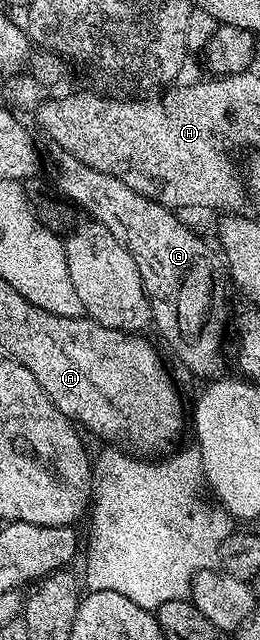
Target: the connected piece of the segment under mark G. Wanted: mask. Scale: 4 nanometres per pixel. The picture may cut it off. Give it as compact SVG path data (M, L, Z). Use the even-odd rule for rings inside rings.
M60 153L59 167L55 170L55 178L53 177L54 185L57 187L60 194L67 199L68 202L74 204L80 211L87 213L88 219L100 222L105 228L109 228L109 232L113 232L113 236L117 236L117 240L121 245L129 251L137 260L137 272L141 272L141 280L143 287L147 293L147 299L151 305L151 321L154 329L159 329L159 334L165 341L171 345L171 350L177 357L183 361L183 366L187 370L192 370L199 378L204 380L215 380L224 372L223 370L223 354L219 349L223 346L223 337L227 334L227 317L231 314L231 306L227 303L227 286L229 290L229 275L224 262L224 259L217 253L216 247L206 242L203 238L198 238L185 223L182 222L180 215L174 210L167 210L161 204L157 204L153 200L149 200L145 196L141 196L141 192L133 192L133 188L121 184L121 180L117 180L117 176L105 176L105 172L97 172L97 168L89 168L85 164L81 164L81 160L77 160L72 154Z

